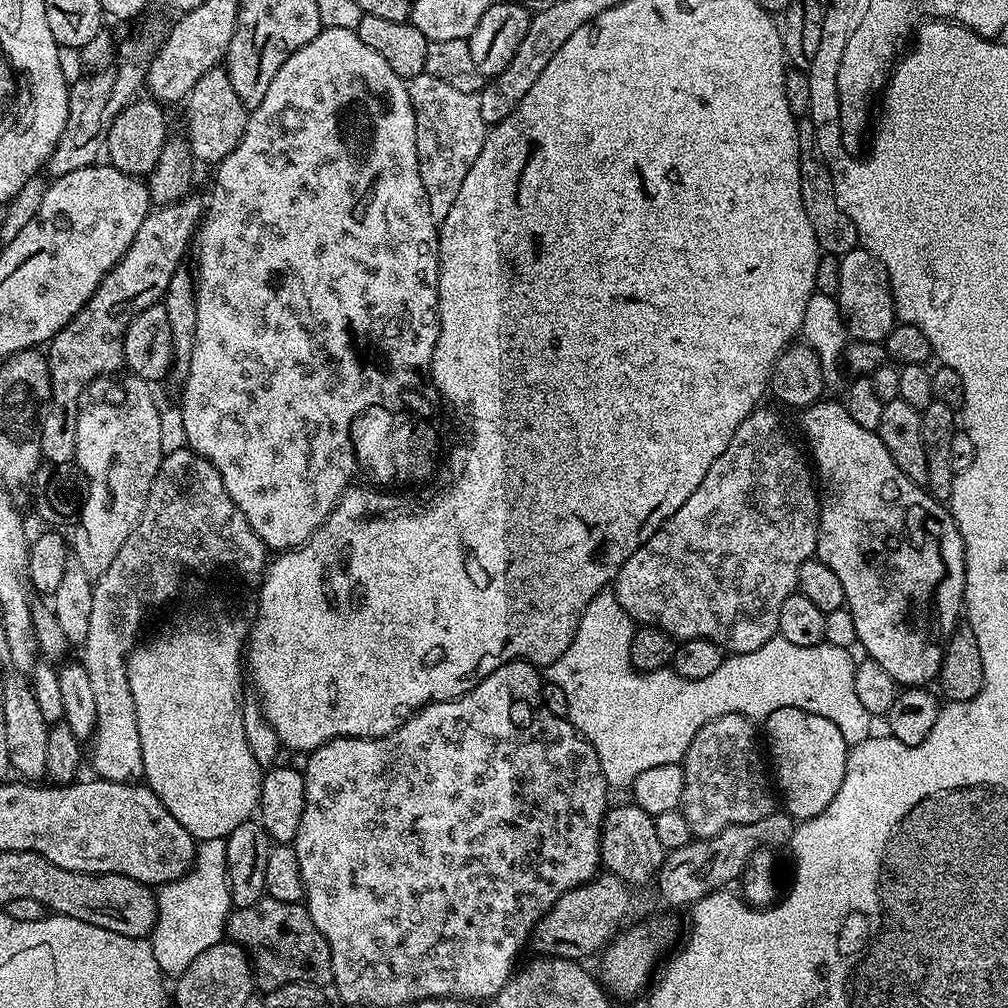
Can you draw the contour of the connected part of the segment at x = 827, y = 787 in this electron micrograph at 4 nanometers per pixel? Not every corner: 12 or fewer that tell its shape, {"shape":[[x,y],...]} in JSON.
{"shape":[[774,710],[762,736],[783,811],[834,802],[850,751],[830,718]]}

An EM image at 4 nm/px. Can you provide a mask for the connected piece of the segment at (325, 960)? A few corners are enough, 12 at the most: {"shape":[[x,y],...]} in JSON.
{"shape":[[303,903],[230,912],[226,936],[261,993],[332,979],[330,946]]}

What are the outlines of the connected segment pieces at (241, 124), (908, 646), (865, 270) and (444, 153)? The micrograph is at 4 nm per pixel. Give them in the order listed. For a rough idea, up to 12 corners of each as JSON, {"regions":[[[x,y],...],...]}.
{"regions":[[[223,67],[189,94],[193,161],[215,166],[242,142],[249,109]],[[839,399],[799,413],[815,559],[859,647],[931,685],[964,539]],[[840,257],[841,314],[853,341],[881,343],[896,327],[878,257]],[[407,81],[430,214],[450,214],[490,128],[477,93]]]}

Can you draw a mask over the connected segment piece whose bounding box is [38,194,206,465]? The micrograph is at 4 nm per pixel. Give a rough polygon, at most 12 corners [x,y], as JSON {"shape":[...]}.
{"shape":[[205,201],[153,207],[126,254],[47,345],[40,455],[73,463],[88,385],[163,301]]}

